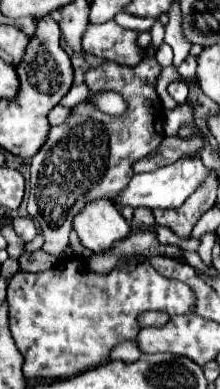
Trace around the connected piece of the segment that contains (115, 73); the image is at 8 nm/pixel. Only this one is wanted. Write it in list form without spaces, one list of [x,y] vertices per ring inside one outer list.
[[[147,57],[141,65],[123,67],[105,61],[101,67],[91,69],[85,75],[89,91],[97,89],[117,89],[125,101],[129,101],[129,113],[125,117],[103,117],[97,109],[79,103],[73,113],[59,127],[53,127],[47,143],[31,159],[31,195],[29,195],[29,215],[41,225],[45,243],[43,251],[61,257],[63,249],[69,245],[69,231],[73,227],[73,217],[81,213],[85,203],[105,197],[113,199],[133,177],[133,163],[147,157],[165,137],[163,133],[163,105],[155,91],[157,75],[161,73],[155,57]]]

